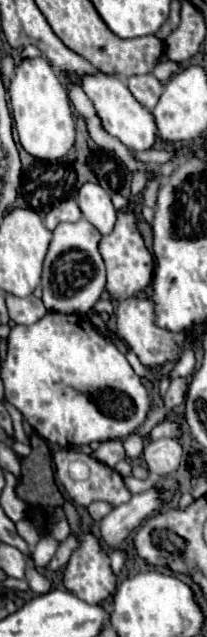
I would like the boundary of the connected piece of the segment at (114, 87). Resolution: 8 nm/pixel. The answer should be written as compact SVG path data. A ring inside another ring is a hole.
M100 70L94 72L94 76L82 76L80 84L84 88L84 92L88 94L88 98L92 100L92 104L98 110L98 116L102 120L102 126L116 136L122 144L126 144L130 150L134 152L142 152L152 148L152 144L158 138L158 130L156 130L156 122L152 118L152 114L134 100L134 96L130 94L130 90L126 88L126 84L112 74L104 74Z

